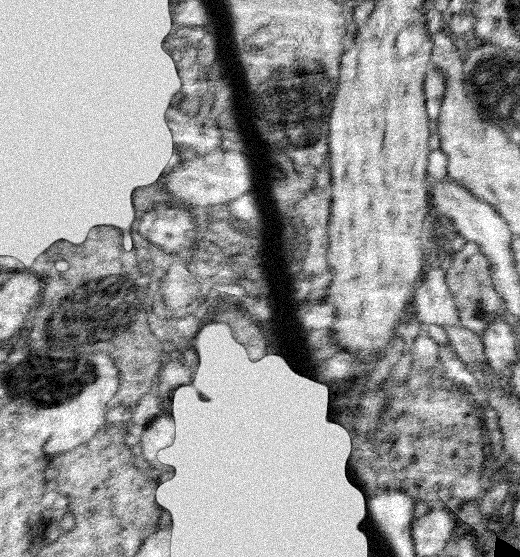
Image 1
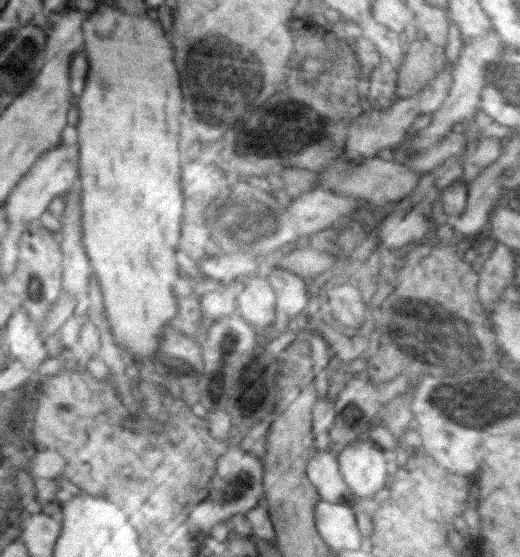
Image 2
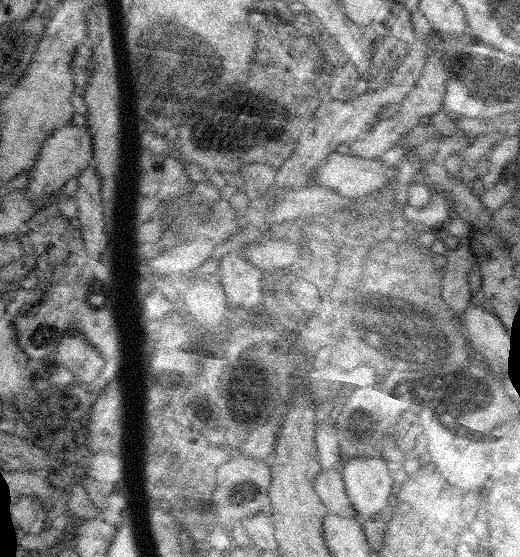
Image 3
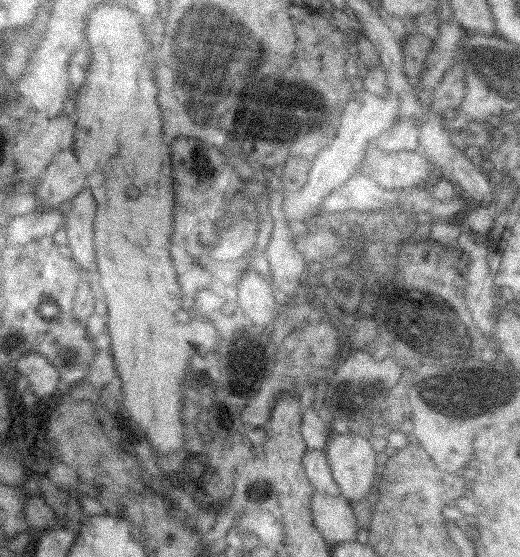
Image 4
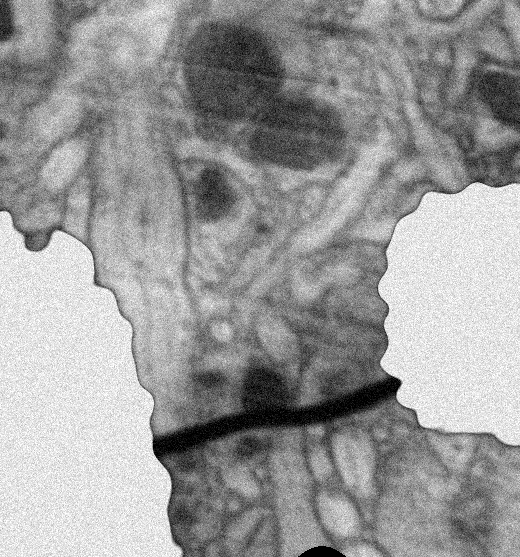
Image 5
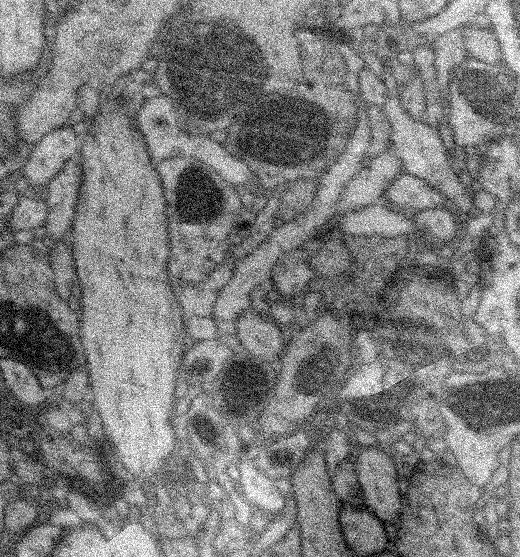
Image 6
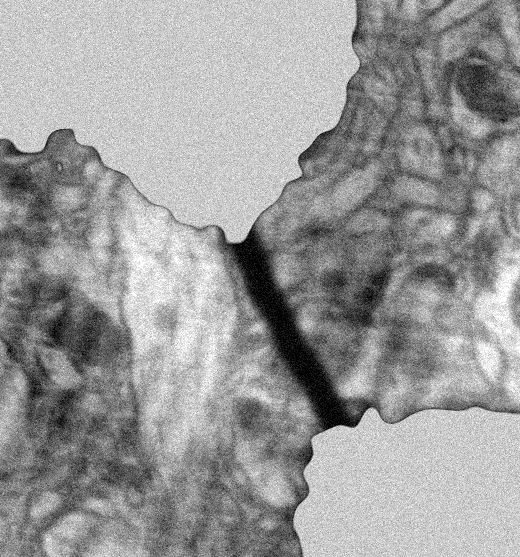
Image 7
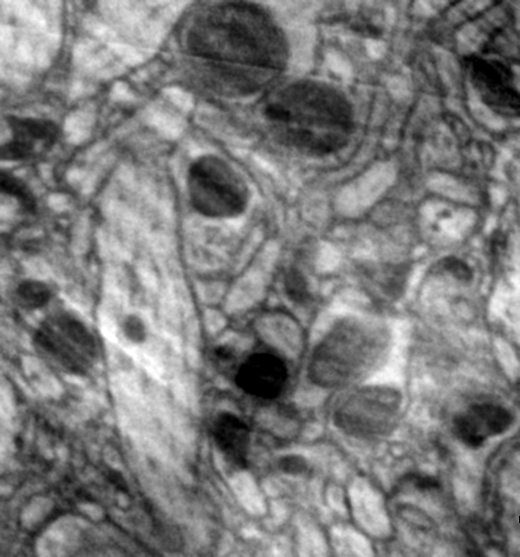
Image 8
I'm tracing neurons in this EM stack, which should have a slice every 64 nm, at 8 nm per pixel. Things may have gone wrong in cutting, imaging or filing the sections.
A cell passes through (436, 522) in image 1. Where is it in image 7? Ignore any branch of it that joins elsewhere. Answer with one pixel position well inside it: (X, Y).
(59, 542)

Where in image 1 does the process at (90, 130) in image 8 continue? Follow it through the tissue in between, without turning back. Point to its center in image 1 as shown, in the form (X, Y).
(473, 220)

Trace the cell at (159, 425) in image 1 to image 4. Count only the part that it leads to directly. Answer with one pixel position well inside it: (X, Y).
(352, 458)

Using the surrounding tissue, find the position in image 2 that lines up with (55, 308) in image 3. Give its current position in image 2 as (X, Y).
(2, 303)

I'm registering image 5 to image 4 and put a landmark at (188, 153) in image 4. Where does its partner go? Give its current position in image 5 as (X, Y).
(202, 178)

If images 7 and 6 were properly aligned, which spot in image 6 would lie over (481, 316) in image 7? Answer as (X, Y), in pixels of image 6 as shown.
(482, 319)

